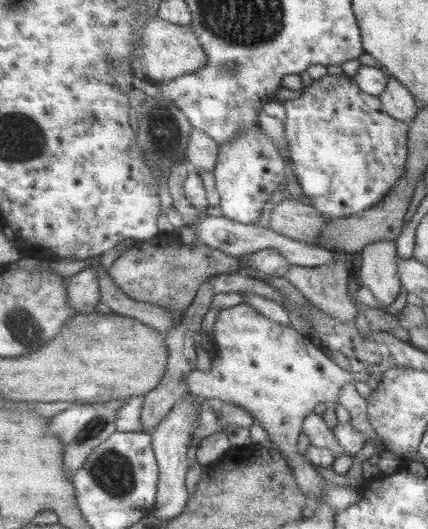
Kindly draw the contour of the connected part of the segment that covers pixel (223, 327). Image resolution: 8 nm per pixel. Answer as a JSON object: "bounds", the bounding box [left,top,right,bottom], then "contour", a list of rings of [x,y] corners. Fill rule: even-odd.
{"bounds":[185,302,369,504],"contour":[[[244,302],[219,310],[210,335],[211,342],[215,346],[215,355],[211,358],[211,369],[206,372],[194,370],[187,374],[185,381],[189,394],[202,400],[218,398],[222,402],[239,406],[252,418],[255,418],[255,422],[266,431],[274,448],[277,451],[280,450],[279,453],[285,458],[300,493],[308,499],[309,504],[316,503],[321,498],[320,487],[322,487],[323,478],[312,467],[313,464],[300,455],[296,447],[298,434],[301,433],[302,421],[319,402],[335,404],[339,390],[344,384],[347,382],[362,382],[362,380],[368,378],[369,374],[350,372],[340,368],[324,352],[320,352],[308,336],[262,316]]]}

